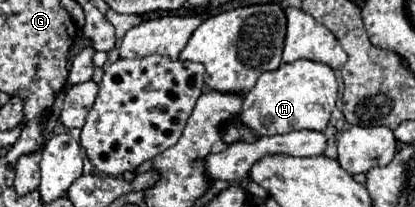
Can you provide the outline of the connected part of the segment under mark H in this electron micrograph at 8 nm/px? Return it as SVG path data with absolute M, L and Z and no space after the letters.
M316 61L284 63L276 71L266 71L258 77L256 85L244 95L240 121L254 129L258 135L280 135L298 129L324 131L330 113L338 99L338 81L334 69Z

